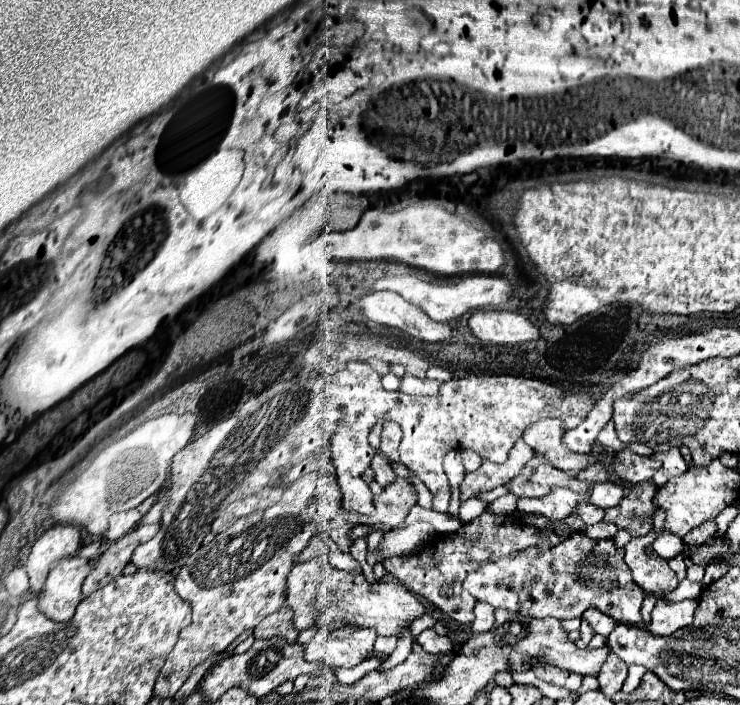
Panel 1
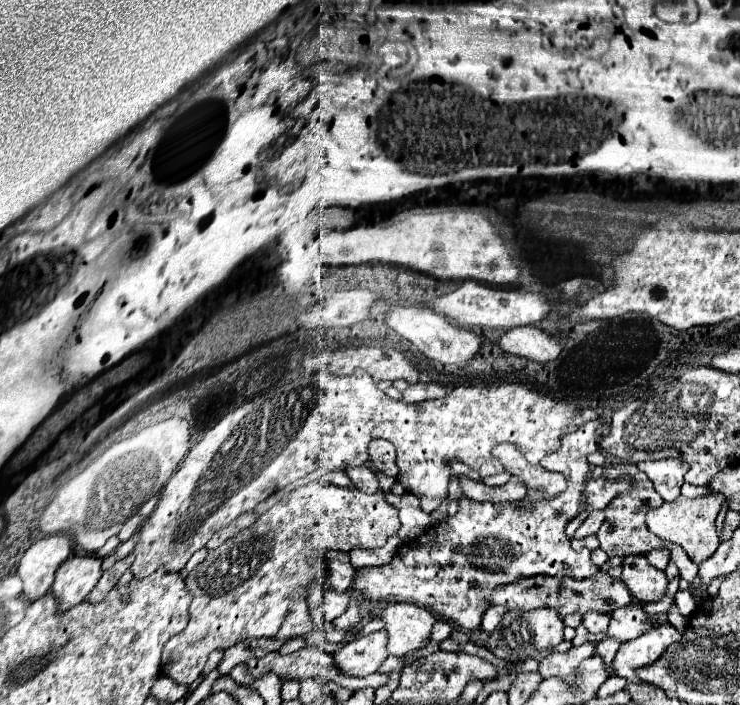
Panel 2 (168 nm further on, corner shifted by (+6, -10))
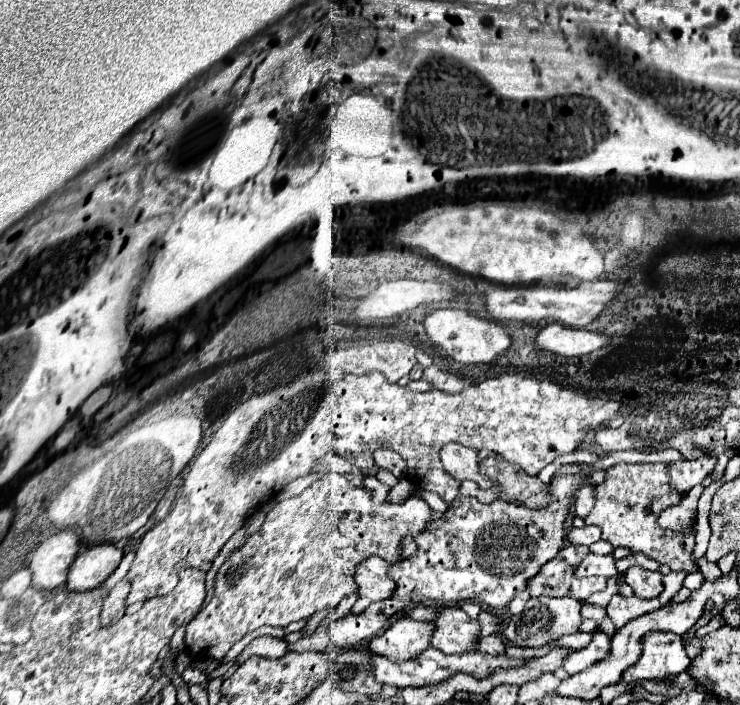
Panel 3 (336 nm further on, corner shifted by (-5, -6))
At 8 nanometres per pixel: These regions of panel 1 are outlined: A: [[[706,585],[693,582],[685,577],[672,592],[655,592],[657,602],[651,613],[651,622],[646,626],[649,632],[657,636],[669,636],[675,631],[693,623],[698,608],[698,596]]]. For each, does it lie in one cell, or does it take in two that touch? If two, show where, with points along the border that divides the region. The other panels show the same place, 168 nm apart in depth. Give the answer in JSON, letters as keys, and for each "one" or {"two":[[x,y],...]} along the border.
{"A":{"two":[[657,597],[661,596],[668,600],[697,599]]}}

